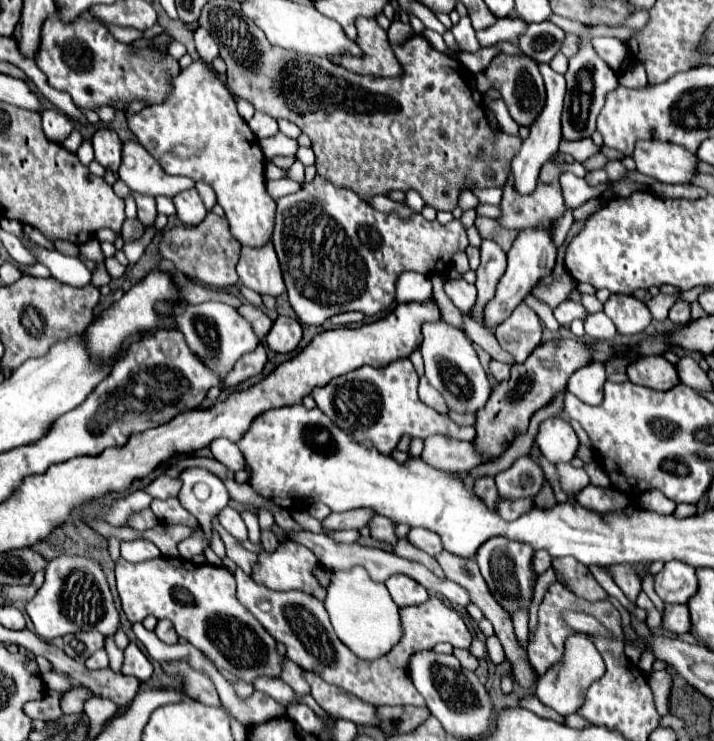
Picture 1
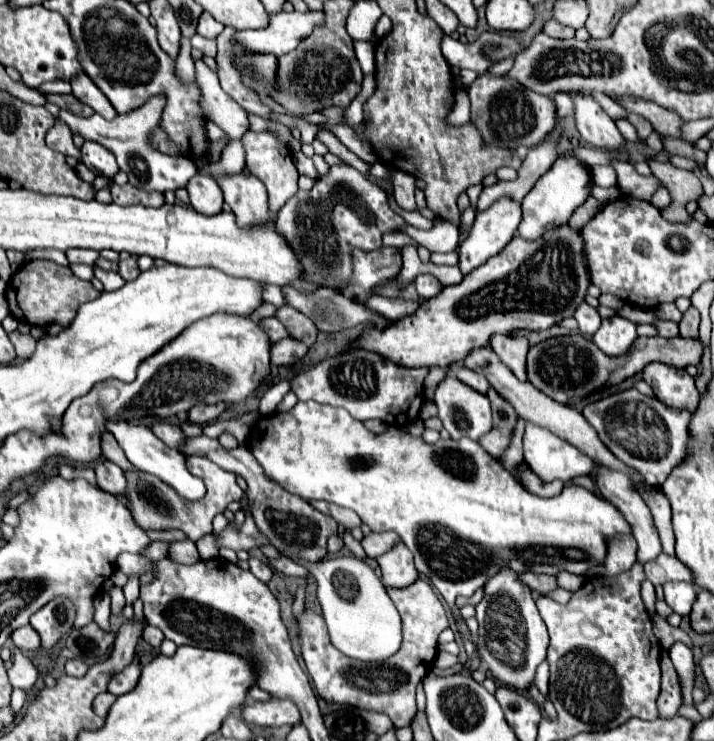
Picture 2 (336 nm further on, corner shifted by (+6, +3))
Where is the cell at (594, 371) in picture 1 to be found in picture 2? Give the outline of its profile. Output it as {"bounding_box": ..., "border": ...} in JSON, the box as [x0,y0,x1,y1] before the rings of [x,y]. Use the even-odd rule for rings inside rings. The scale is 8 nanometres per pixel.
{"bounding_box":[596,465,662,561],"border":[[[598,465],[596,469],[596,485],[602,497],[614,503],[614,507],[622,511],[624,519],[632,527],[632,535],[638,541],[638,561],[654,561],[662,553],[662,545],[648,505],[640,495],[634,495],[634,491],[630,491],[630,483],[626,483],[626,479],[618,475],[618,471],[602,471],[602,467]]]}

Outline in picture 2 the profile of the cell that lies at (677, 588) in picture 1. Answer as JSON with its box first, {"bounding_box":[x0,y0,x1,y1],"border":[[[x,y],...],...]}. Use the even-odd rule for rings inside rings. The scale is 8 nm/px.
{"bounding_box":[664,583,696,615],"border":[[[666,583],[664,585],[664,599],[668,607],[678,615],[688,615],[692,603],[696,601],[696,589],[690,583]]]}

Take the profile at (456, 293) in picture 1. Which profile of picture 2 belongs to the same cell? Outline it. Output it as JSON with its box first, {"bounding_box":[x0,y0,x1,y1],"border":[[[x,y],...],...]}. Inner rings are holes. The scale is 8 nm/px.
{"bounding_box":[414,275,442,299],"border":[[[418,275],[414,279],[414,285],[416,285],[418,295],[424,297],[424,299],[430,299],[430,297],[434,297],[434,295],[438,295],[442,291],[440,281],[436,277],[432,277],[432,275]]]}

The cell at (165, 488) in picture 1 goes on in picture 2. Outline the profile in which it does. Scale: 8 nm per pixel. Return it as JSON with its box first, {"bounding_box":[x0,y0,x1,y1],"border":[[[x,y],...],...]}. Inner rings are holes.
{"bounding_box":[96,461,126,495],"border":[[[98,461],[96,467],[96,483],[102,491],[106,493],[112,493],[112,495],[122,495],[124,489],[126,489],[126,479],[124,479],[124,471],[112,463],[112,461]]]}

